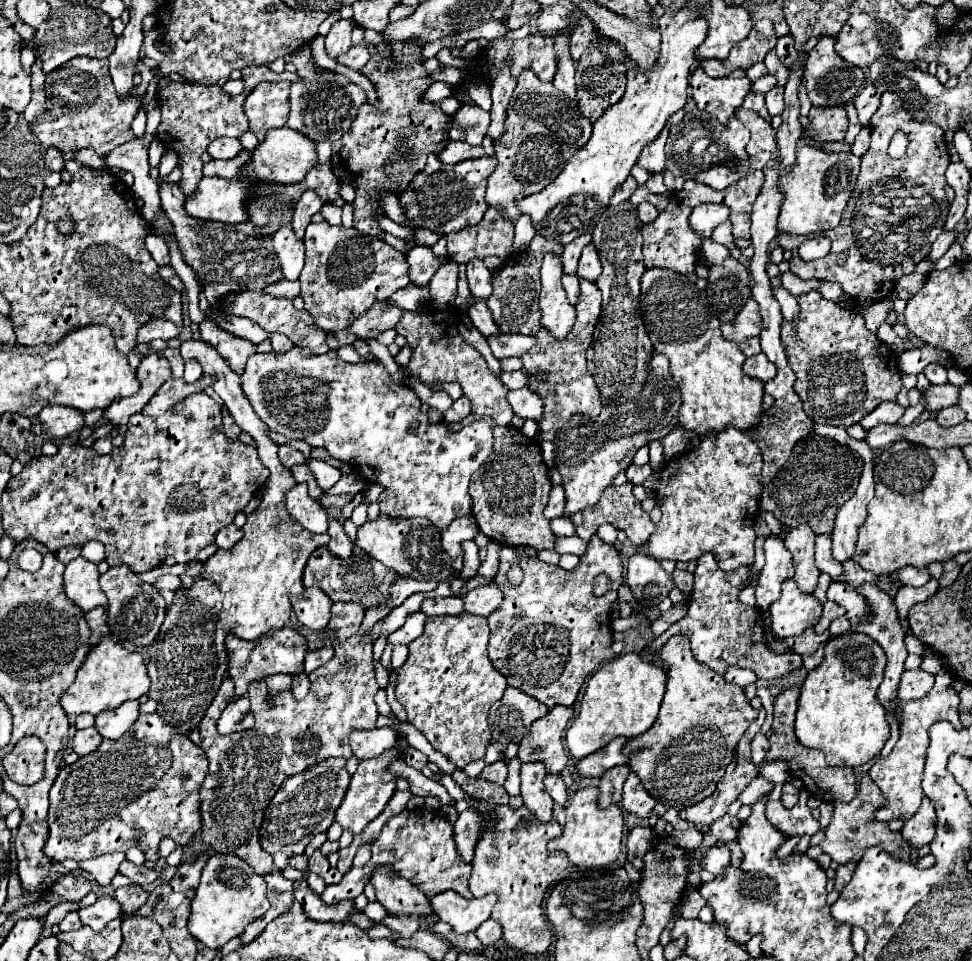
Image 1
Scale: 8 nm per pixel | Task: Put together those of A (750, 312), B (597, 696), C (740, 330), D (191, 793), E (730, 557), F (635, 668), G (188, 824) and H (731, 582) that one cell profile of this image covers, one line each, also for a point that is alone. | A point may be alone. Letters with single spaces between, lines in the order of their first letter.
A C
B F
D G
E
H

